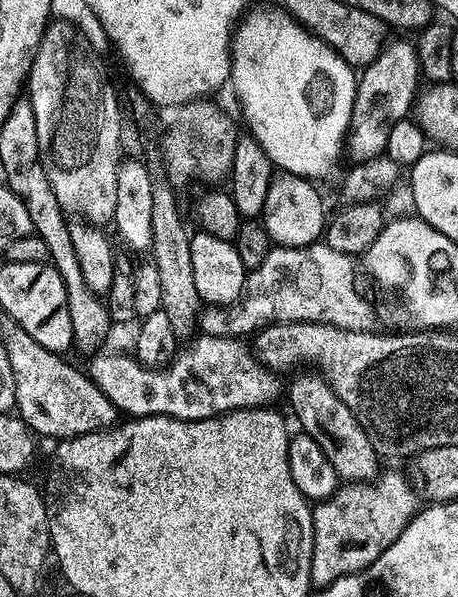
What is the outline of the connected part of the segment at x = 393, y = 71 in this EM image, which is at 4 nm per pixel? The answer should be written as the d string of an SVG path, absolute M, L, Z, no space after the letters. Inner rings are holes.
M387 40L379 49L371 65L361 70L354 90L354 106L348 134L348 157L357 163L373 157L381 157L386 152L388 134L398 121L407 120L416 105L420 92L418 72L418 51L406 41Z

